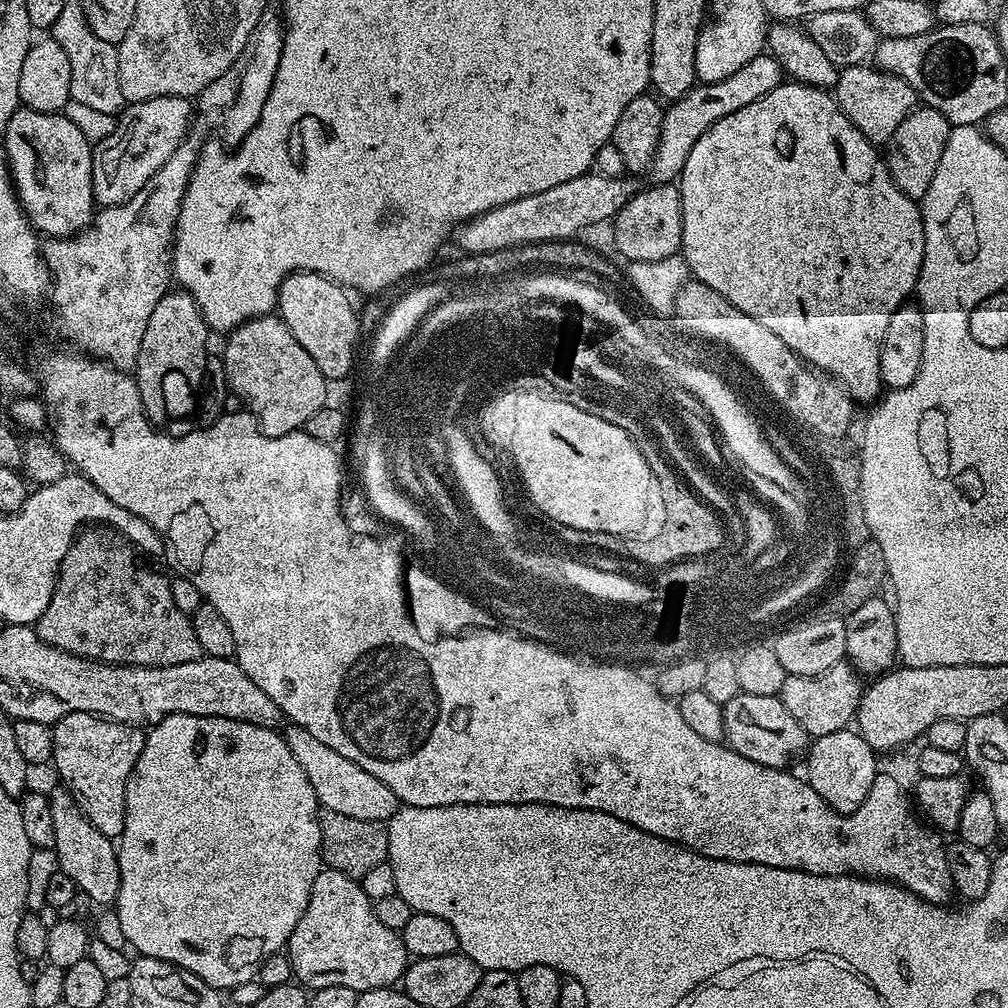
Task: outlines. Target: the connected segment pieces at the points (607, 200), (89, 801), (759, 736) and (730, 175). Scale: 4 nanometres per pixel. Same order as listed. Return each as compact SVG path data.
M585 174L570 178L570 182L562 182L562 186L553 186L551 190L542 190L542 194L530 194L526 198L518 198L514 202L506 202L497 208L486 210L482 214L473 216L472 219L463 221L454 229L454 240L464 254L473 252L493 252L506 250L523 244L541 244L551 240L570 240L579 237L579 232L587 230L591 224L600 224L611 221L618 210L638 190L638 184L632 180L611 180L608 176L592 176Z
M95 712L66 714L52 725L54 750L51 763L61 776L82 814L90 818L102 834L118 838L126 822L126 786L138 758L146 735L143 727L107 720Z
M739 692L730 702L724 705L724 740L729 748L733 748L742 758L750 758L750 762L758 762L771 768L789 767L788 763L796 755L809 747L810 737L797 720L782 706L779 696L766 694L746 694Z
M785 82L770 90L766 98L758 98L758 102L742 106L742 110L734 110L734 114L726 114L726 118L718 118L718 122L714 122L714 126L710 126L698 142L694 142L694 150L690 150L690 158L686 158L686 166L682 166L678 181L682 206L680 247L689 273L701 284L718 290L718 294L722 294L722 298L729 300L735 308L762 322L766 330L778 334L790 352L799 356L801 361L810 362L811 367L823 375L834 378L837 384L861 402L875 401L881 395L880 347L886 326L890 326L890 314L894 314L894 310L898 310L915 293L924 257L924 223L920 204L894 186L885 157L876 156L876 152L862 130L846 118L831 91L809 84Z

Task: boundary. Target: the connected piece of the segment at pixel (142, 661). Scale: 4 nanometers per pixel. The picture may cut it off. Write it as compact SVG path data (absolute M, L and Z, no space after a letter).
M81 531L72 541L69 549L66 550L66 556L62 560L60 573L56 575L56 585L50 598L50 606L36 621L34 627L36 633L43 638L50 646L54 646L60 652L69 652L75 656L81 656L87 660L99 660L101 664L133 664L134 666L178 666L182 662L194 662L201 656L201 650L198 646L198 637L194 634L194 626L190 617L182 614L178 606L174 606L174 597L170 595L170 580L166 575L155 572L152 568L147 568L144 564L136 561L137 553L133 551L127 543L119 542L115 544L104 532L85 532Z

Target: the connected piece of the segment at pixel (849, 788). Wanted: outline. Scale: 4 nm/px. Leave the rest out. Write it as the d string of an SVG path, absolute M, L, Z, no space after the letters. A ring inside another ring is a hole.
M851 727L834 730L834 734L822 734L811 741L807 749L808 785L818 794L818 798L826 801L829 808L836 812L851 814L866 802L866 794L870 794L870 786L874 786L874 778L878 774L876 759L878 753L860 736L859 731Z

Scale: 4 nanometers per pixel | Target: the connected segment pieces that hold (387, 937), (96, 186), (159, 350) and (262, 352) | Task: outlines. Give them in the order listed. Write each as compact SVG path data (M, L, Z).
M325 867L314 878L308 905L302 918L298 918L298 926L294 926L290 934L286 951L292 963L293 977L312 990L346 986L359 994L375 988L390 988L403 977L404 969L410 963L410 955L401 940L401 933L378 920L373 901L366 898L359 883L347 874L329 867Z
M163 96L162 98L150 98L137 104L128 104L124 111L115 117L116 129L109 136L104 136L100 141L95 141L92 149L92 193L96 204L112 208L116 204L125 204L162 170L166 158L178 150L194 124L194 104L186 96Z
M169 290L158 306L154 306L154 314L150 314L150 322L146 322L146 334L142 334L142 346L134 369L144 413L153 424L164 426L167 420L180 420L197 411L198 389L204 383L209 363L208 336L208 323L202 318L190 293Z
M279 315L255 316L227 333L224 344L224 379L233 397L241 400L251 412L256 427L266 436L299 432L319 408L325 407L329 381L325 380L318 362L302 350L298 338L290 334Z

